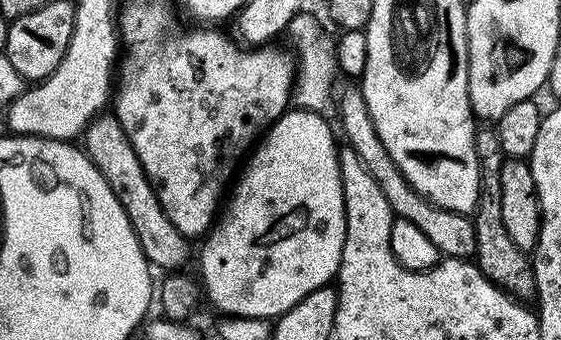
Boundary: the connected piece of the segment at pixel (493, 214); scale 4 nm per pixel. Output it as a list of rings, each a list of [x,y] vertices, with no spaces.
[[[479,128],[475,132],[475,151],[479,157],[479,203],[473,211],[475,223],[475,253],[477,265],[488,280],[500,286],[506,294],[520,300],[531,300],[536,297],[535,267],[528,251],[517,248],[501,224],[501,168],[505,155],[501,148],[499,131],[495,128]]]

